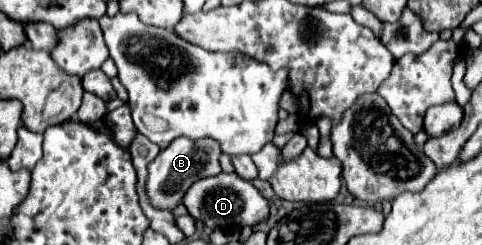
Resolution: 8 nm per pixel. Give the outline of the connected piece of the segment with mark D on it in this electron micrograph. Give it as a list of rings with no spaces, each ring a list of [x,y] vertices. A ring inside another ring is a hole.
[[[218,173],[214,177],[206,177],[196,181],[186,197],[184,205],[188,213],[196,219],[206,223],[210,229],[226,229],[226,227],[254,227],[268,219],[270,215],[270,201],[260,195],[260,191],[252,185],[252,181],[246,181],[238,177],[236,173]]]

